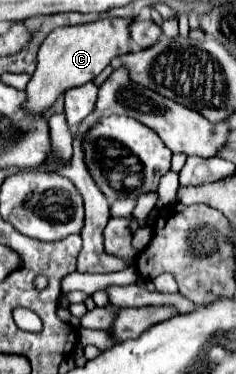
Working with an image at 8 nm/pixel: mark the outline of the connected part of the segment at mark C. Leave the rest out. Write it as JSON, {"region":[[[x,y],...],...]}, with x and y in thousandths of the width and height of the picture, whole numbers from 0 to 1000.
{"region":[[[445,45],[411,51],[369,67],[309,67],[309,72],[250,72],[199,94],[182,110],[165,147],[157,147],[157,184],[114,227],[114,275],[106,286],[174,302],[182,291],[216,286],[233,265],[301,233],[360,227],[394,217],[479,152],[547,142],[547,67],[555,51],[513,45]]]}

